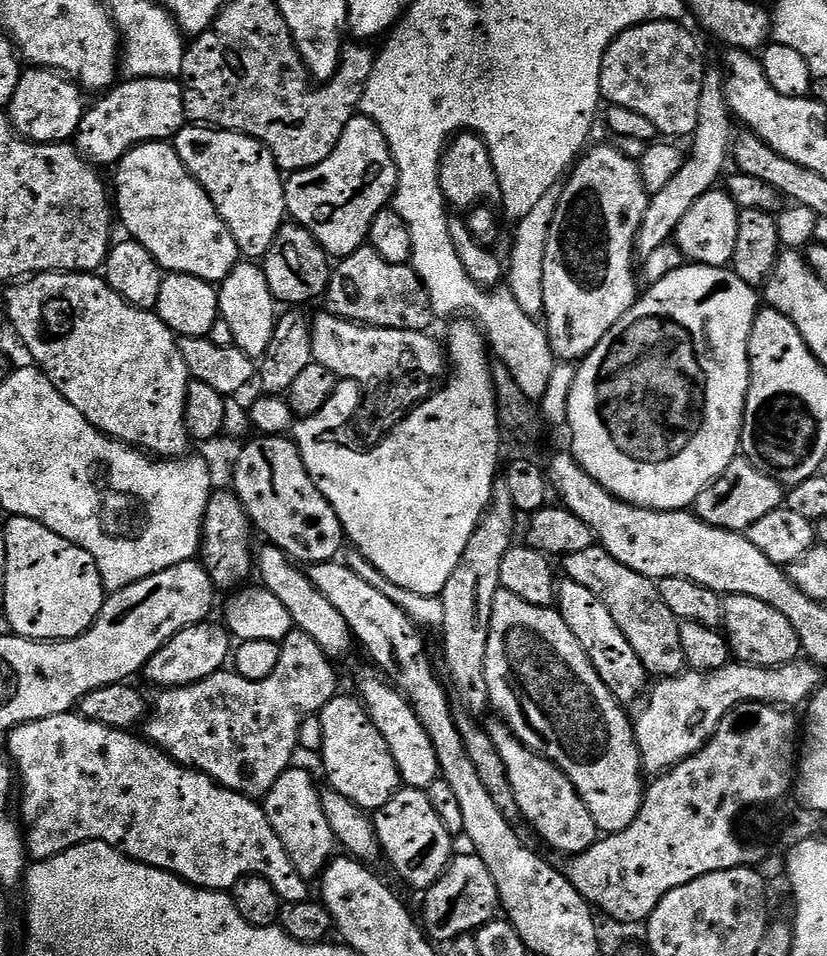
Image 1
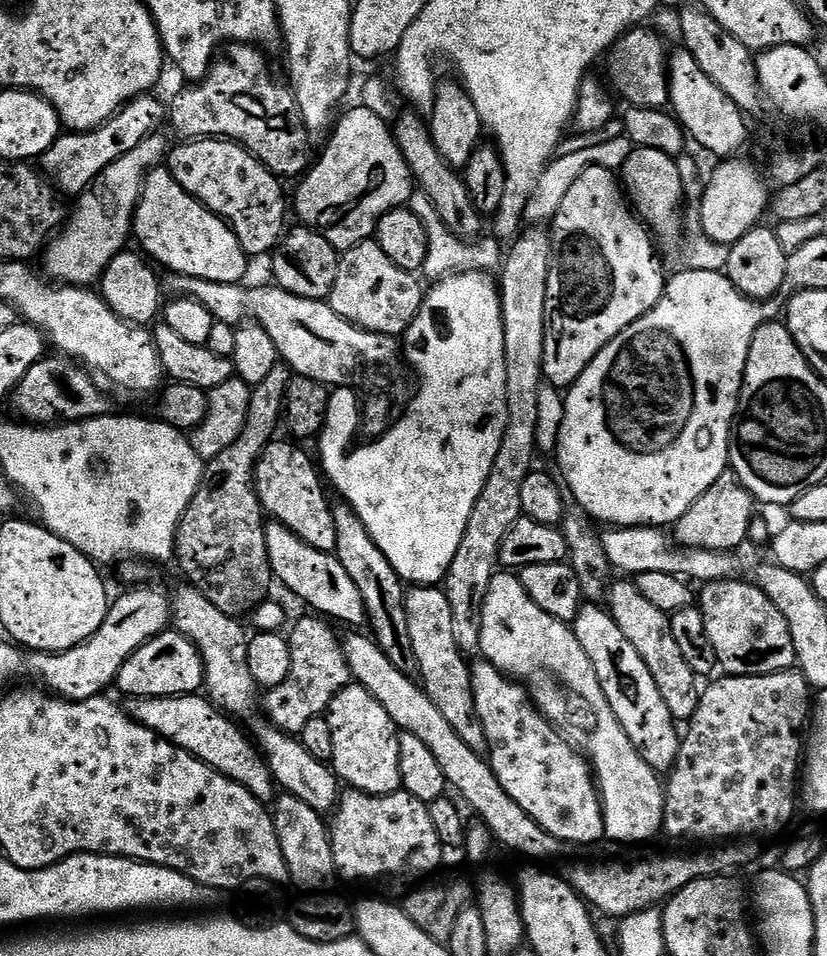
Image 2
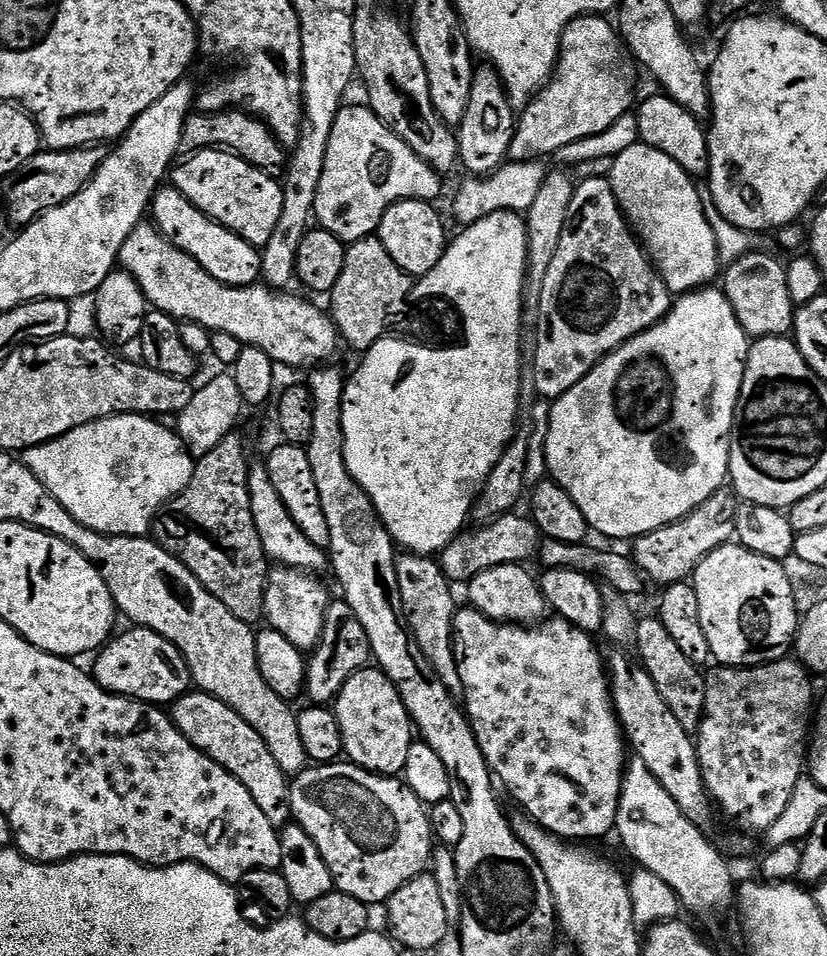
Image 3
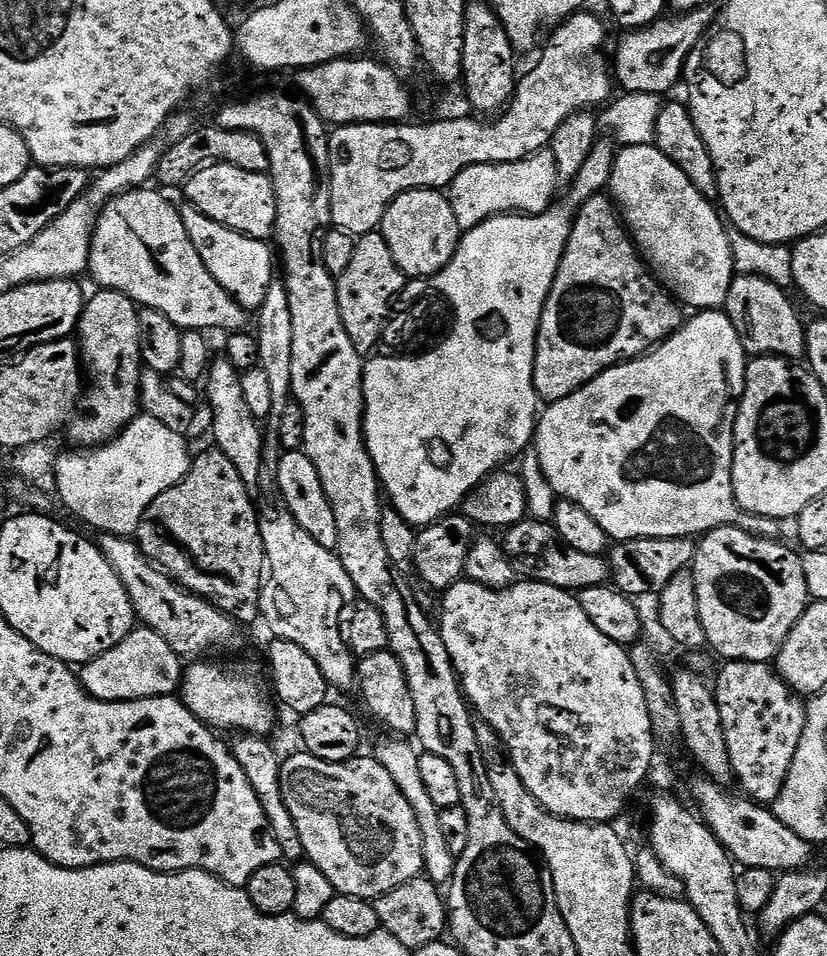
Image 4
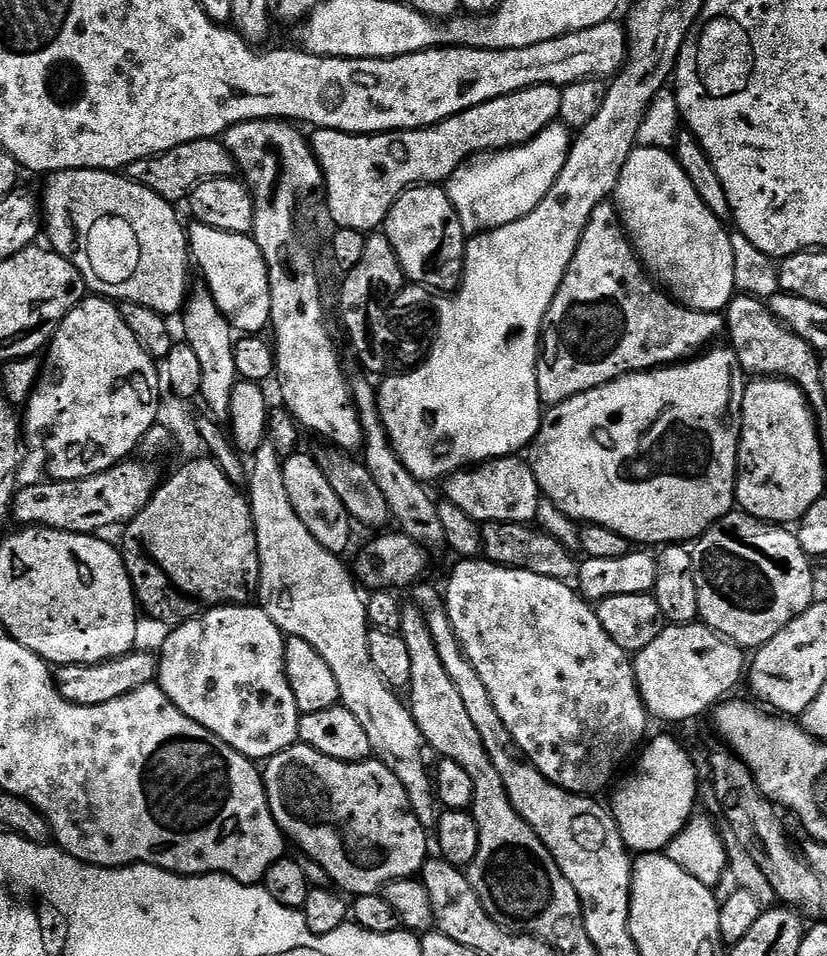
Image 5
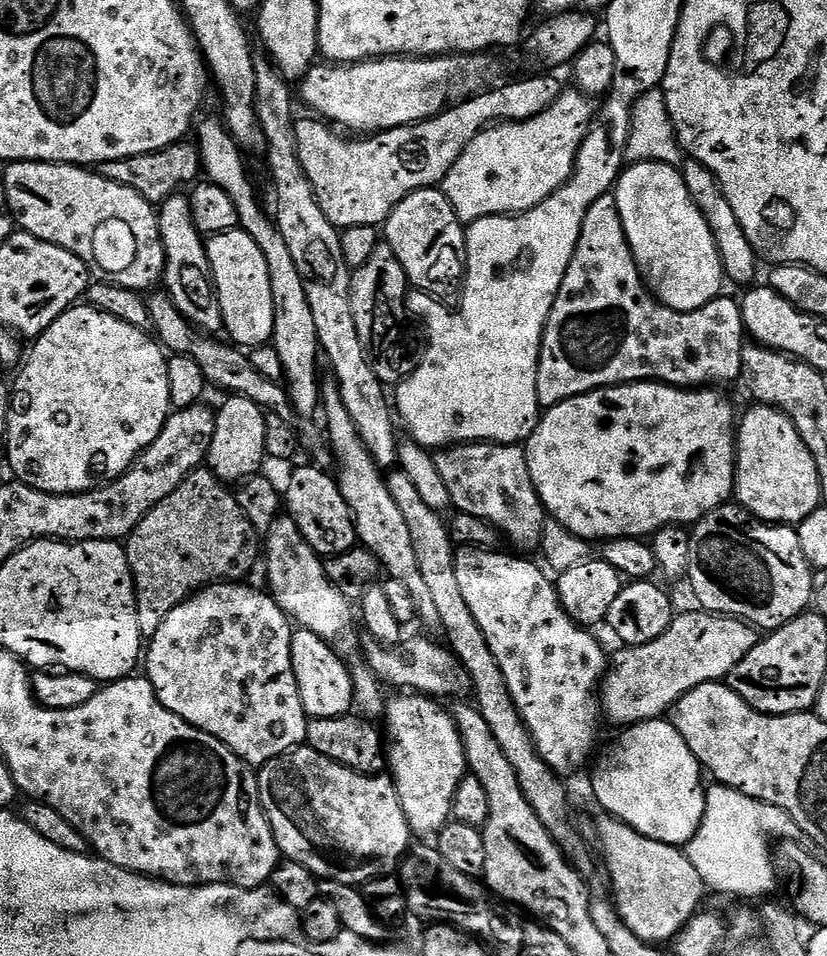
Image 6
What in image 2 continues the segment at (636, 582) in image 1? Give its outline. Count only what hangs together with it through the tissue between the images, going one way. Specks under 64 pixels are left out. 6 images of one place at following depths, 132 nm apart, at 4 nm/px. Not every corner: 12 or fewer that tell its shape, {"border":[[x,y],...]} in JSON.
{"border":[[620,578],[606,607],[642,654],[672,717],[691,720],[696,672],[658,610]]}

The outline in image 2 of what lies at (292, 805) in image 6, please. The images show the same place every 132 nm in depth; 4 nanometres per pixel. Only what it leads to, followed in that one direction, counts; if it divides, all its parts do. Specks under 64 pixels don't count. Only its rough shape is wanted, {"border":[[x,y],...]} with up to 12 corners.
{"border":[[345,791],[330,835],[341,881],[437,871],[428,805]]}

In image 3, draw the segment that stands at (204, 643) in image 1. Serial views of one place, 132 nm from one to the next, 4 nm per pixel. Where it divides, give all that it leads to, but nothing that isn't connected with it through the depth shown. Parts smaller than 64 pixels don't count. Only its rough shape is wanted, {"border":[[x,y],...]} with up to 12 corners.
{"border":[[129,627],[99,649],[114,696],[168,706],[193,687],[162,634]]}

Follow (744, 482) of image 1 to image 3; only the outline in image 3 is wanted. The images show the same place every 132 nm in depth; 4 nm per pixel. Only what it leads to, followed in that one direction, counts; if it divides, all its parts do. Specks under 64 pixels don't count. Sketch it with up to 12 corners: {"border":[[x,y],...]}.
{"border":[[721,490],[678,522],[637,536],[636,569],[685,583],[735,537],[737,497]]}

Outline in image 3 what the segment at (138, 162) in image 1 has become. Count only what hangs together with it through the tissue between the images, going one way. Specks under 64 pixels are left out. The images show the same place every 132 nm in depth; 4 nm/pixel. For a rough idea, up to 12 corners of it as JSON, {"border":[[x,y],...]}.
{"border":[[164,186],[150,216],[218,282],[261,279],[258,249]]}

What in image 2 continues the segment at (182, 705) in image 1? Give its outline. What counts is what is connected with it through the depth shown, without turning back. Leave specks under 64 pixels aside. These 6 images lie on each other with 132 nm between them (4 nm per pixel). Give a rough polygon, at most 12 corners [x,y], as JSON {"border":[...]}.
{"border":[[307,615],[288,636],[290,674],[267,689],[289,734],[352,680],[341,633]]}

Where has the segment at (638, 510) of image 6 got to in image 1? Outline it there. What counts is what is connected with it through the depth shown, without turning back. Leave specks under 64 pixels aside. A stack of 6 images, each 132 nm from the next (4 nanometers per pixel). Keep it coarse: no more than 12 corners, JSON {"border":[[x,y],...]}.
{"border":[[685,263],[579,361],[576,461],[639,508],[737,459],[757,289]]}

